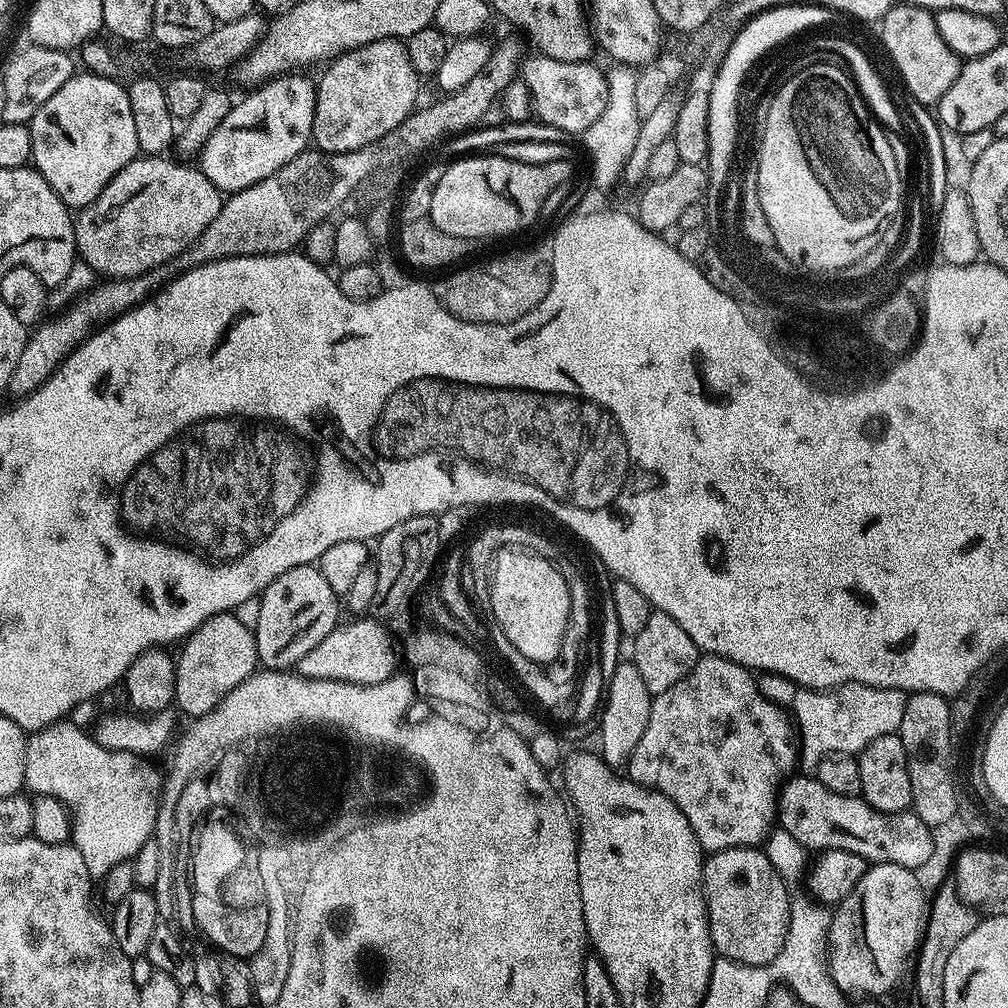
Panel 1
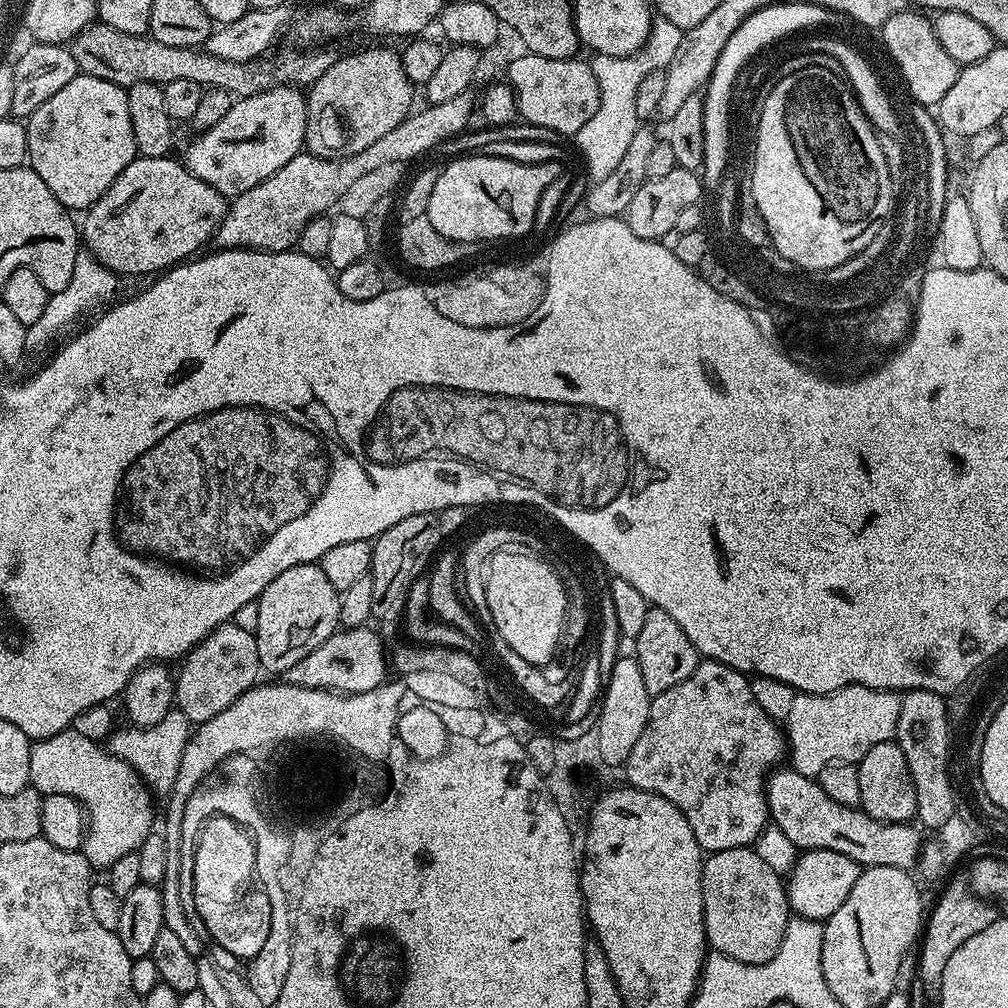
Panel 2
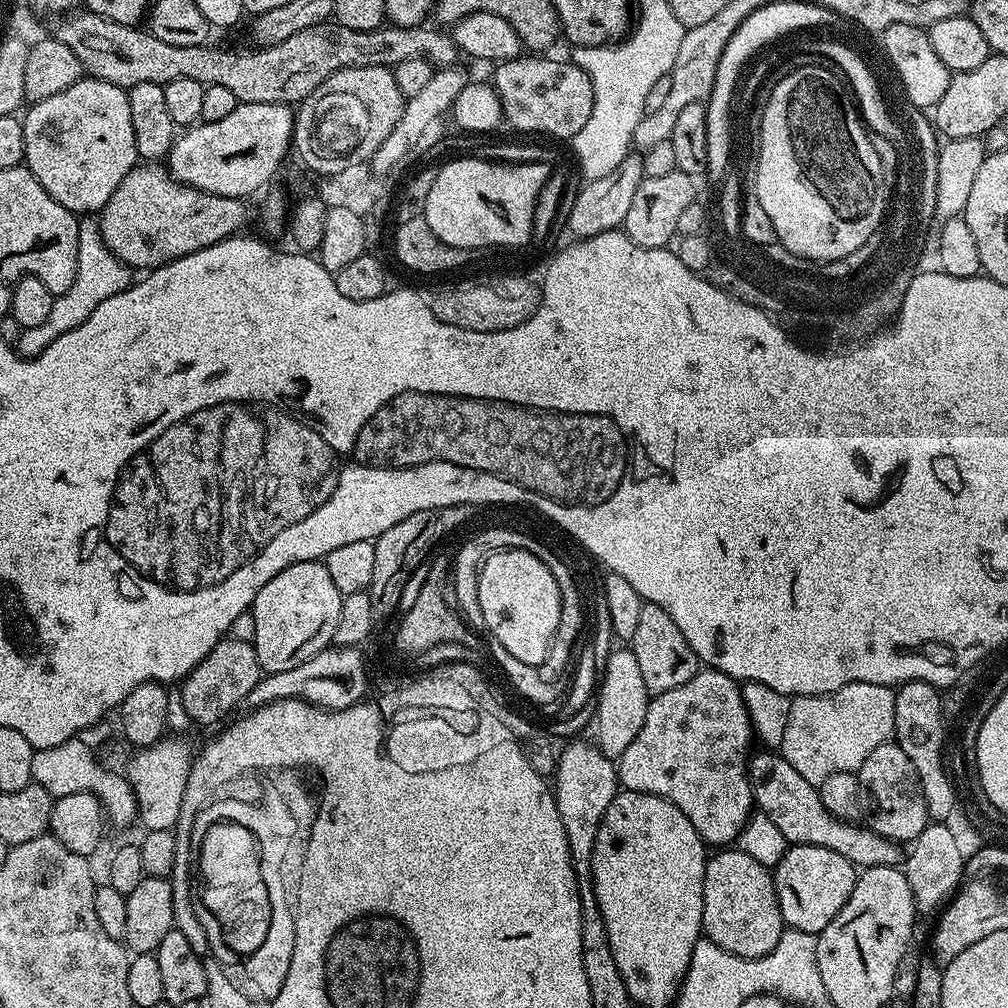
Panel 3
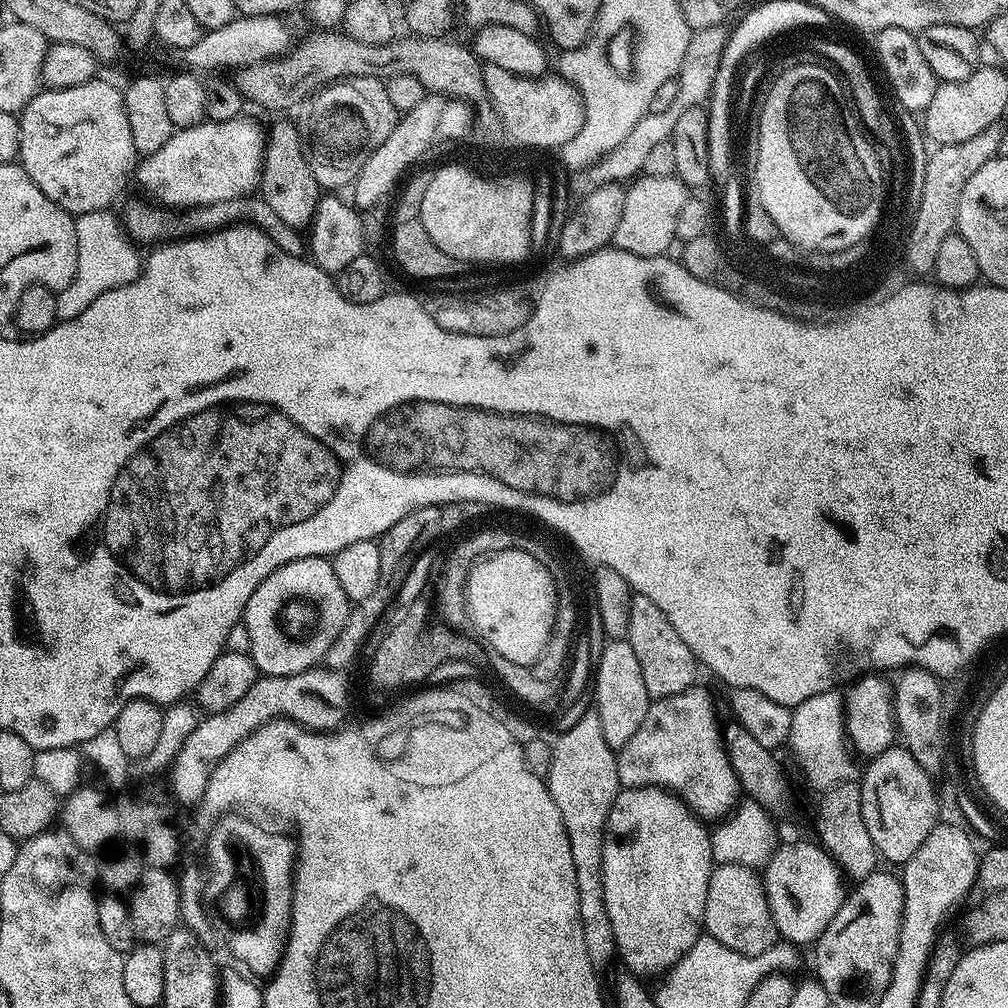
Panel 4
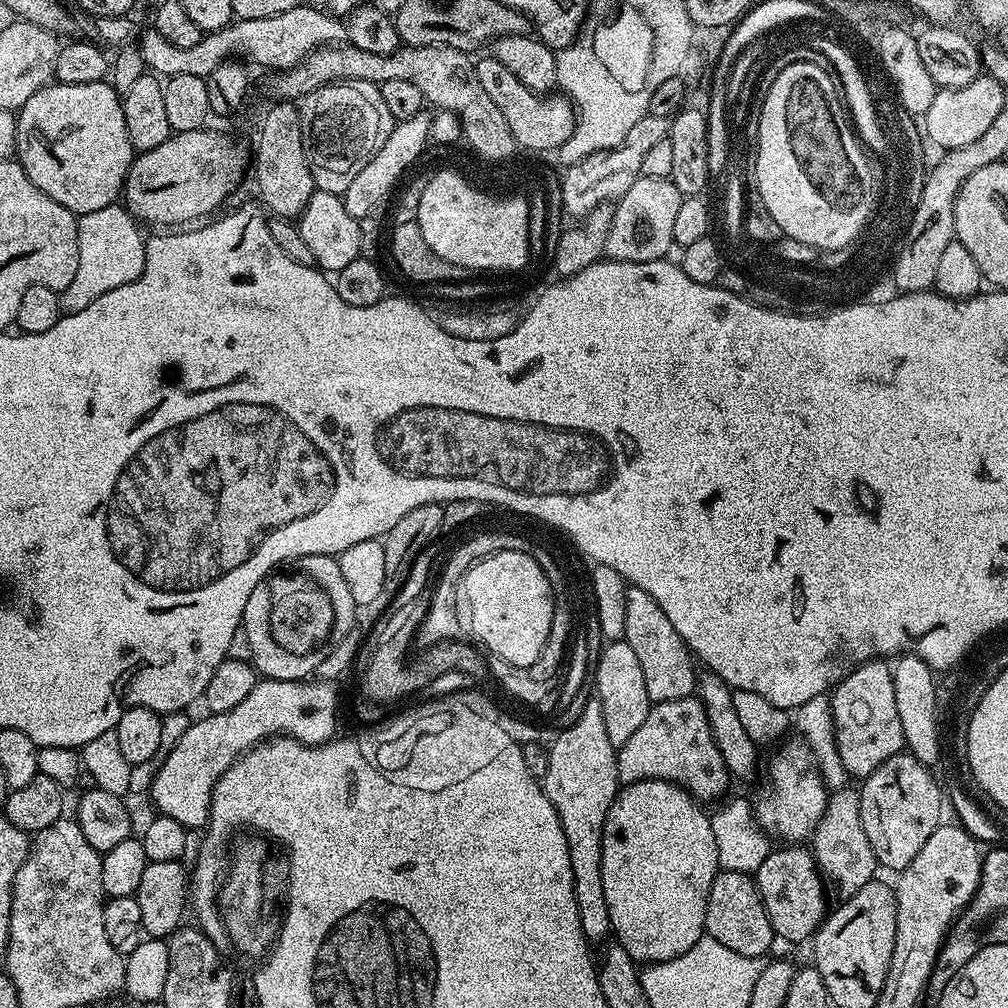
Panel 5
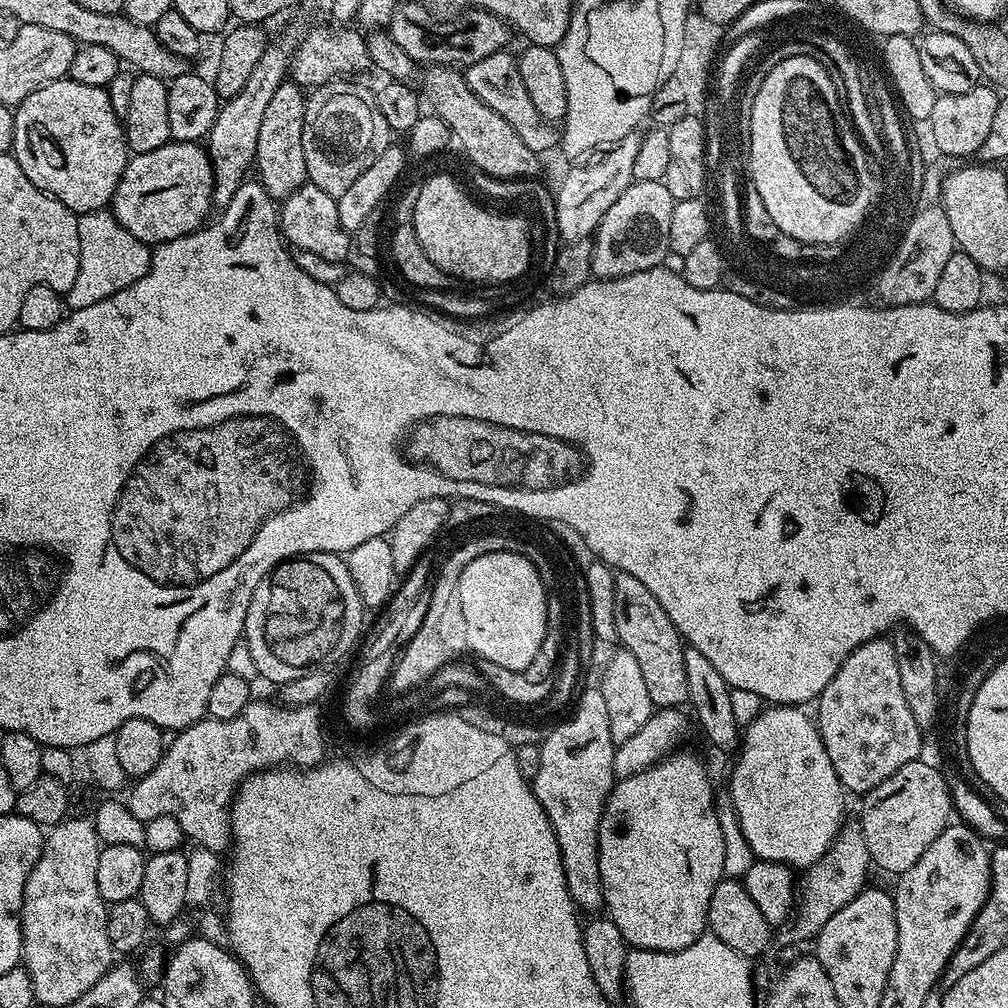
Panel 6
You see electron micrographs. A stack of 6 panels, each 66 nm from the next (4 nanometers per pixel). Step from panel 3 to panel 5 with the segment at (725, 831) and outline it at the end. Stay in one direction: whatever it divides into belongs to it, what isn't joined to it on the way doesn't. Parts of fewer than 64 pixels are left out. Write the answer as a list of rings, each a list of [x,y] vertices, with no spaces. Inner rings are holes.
[[[695,695],[678,698],[674,702],[652,704],[642,726],[638,726],[637,732],[618,749],[616,769],[624,784],[636,784],[639,780],[670,780],[681,788],[687,788],[688,793],[701,802],[719,801],[725,795],[723,792],[727,790],[728,780],[730,781],[728,767],[724,765],[722,754],[712,737],[706,710]]]

